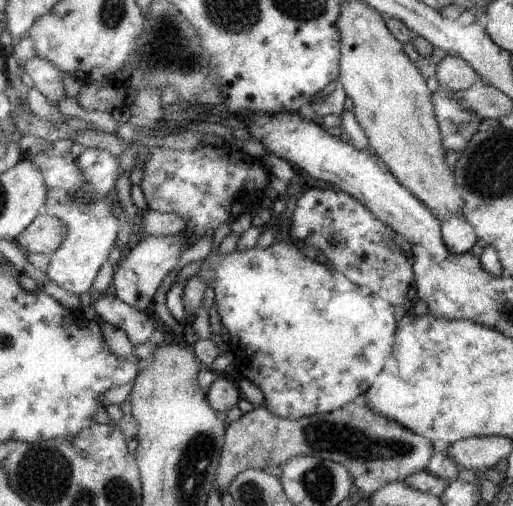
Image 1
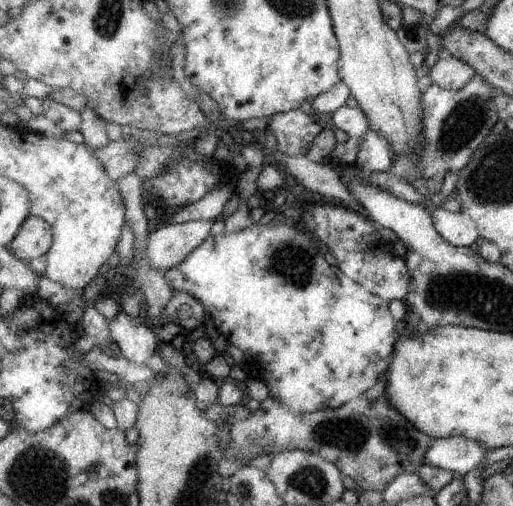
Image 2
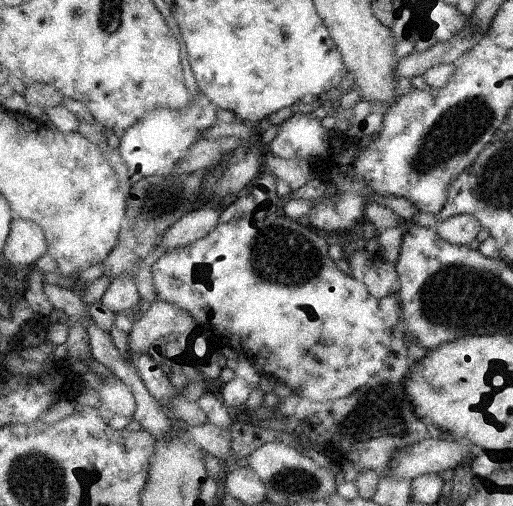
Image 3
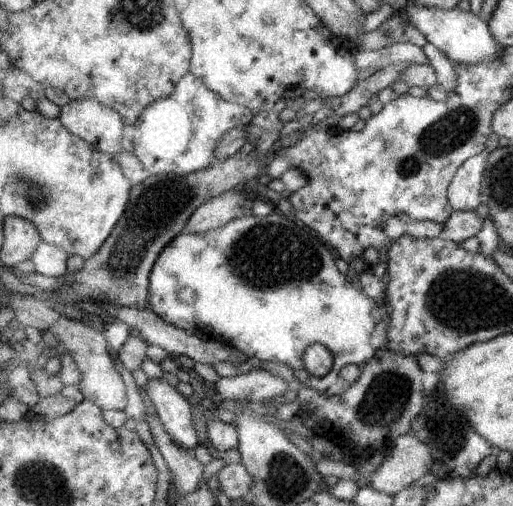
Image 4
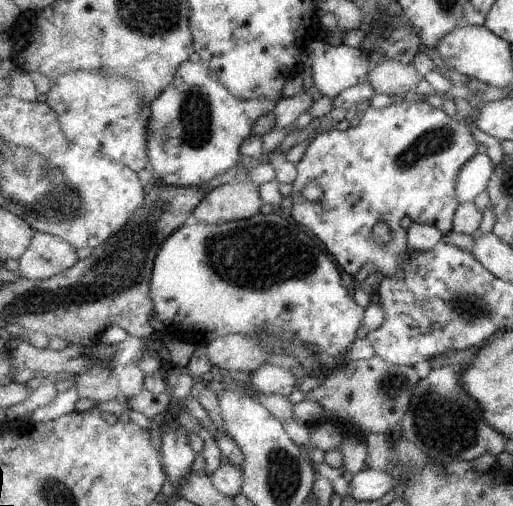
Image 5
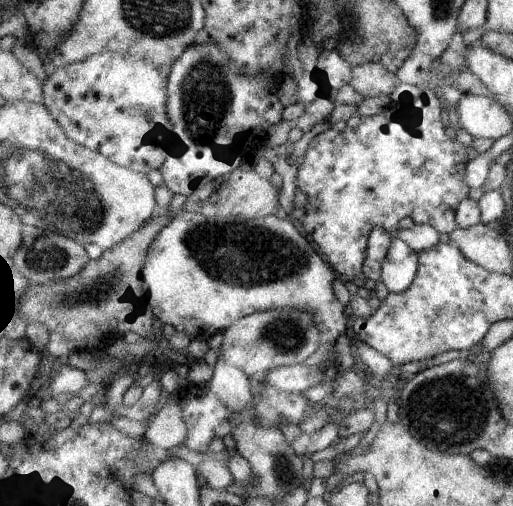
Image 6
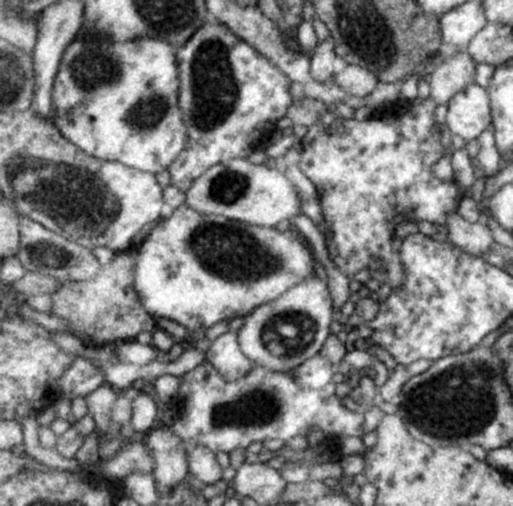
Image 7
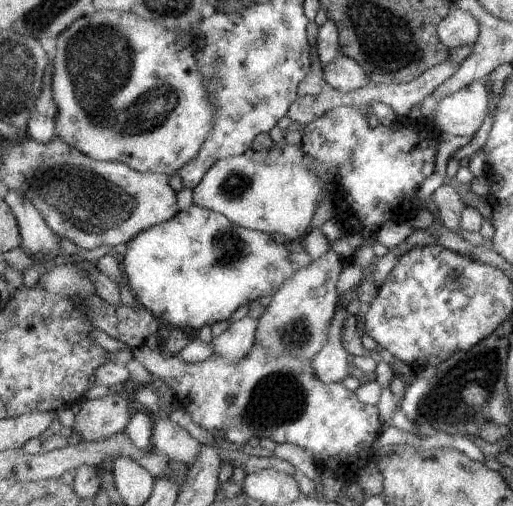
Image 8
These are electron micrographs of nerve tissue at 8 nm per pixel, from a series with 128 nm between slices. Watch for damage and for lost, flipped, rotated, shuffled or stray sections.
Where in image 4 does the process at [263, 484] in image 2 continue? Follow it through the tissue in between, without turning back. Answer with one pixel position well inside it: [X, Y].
[236, 482]

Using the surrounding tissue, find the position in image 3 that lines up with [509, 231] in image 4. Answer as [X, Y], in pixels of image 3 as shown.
[509, 231]

